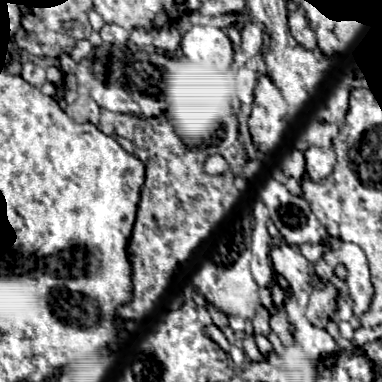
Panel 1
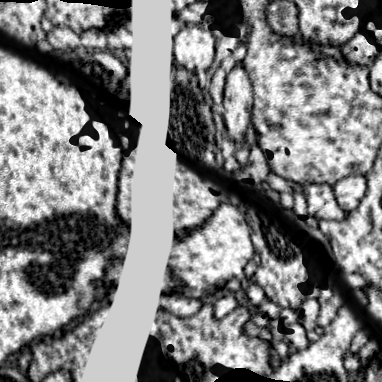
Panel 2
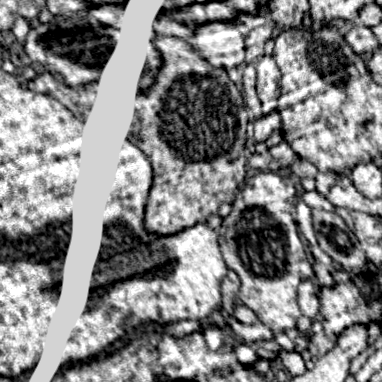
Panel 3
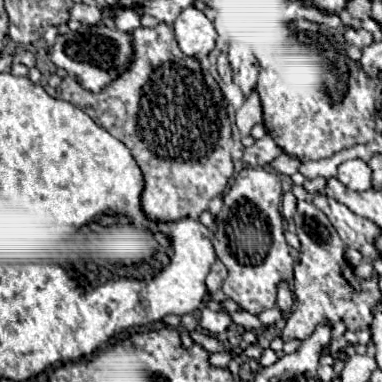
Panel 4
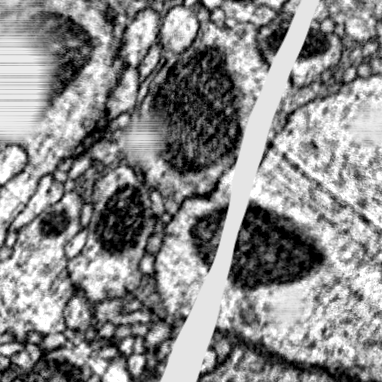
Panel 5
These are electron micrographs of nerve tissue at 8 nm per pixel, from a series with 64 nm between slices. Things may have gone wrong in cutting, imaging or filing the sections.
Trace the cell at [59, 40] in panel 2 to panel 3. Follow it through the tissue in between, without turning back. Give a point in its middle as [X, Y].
[63, 7]

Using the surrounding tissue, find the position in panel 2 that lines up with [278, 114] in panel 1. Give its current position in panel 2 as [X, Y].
[244, 115]

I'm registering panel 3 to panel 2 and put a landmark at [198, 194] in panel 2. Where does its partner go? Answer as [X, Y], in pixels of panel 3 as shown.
[179, 213]

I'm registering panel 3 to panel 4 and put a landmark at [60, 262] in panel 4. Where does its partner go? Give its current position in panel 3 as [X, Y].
[46, 257]

